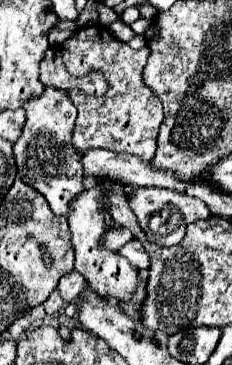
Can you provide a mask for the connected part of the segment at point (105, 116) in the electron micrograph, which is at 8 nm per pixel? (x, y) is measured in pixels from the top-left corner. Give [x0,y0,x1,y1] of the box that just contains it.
[60,25,164,161]

